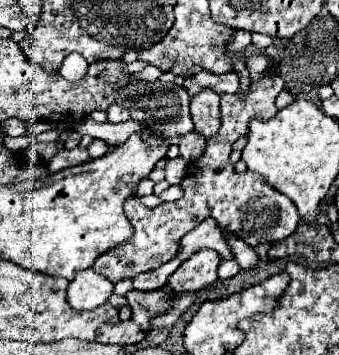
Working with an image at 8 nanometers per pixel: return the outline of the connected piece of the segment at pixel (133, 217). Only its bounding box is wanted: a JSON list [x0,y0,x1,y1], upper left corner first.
[93,77,299,283]

